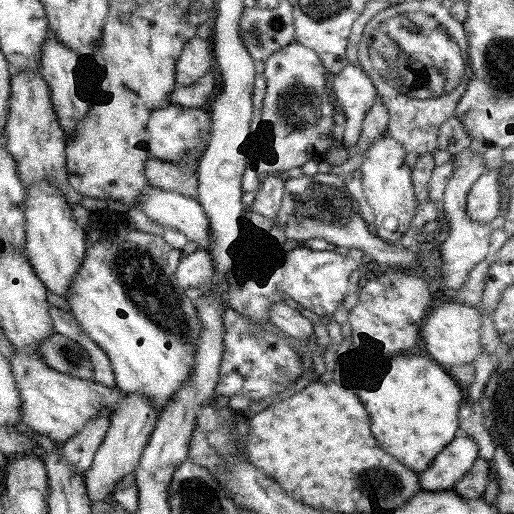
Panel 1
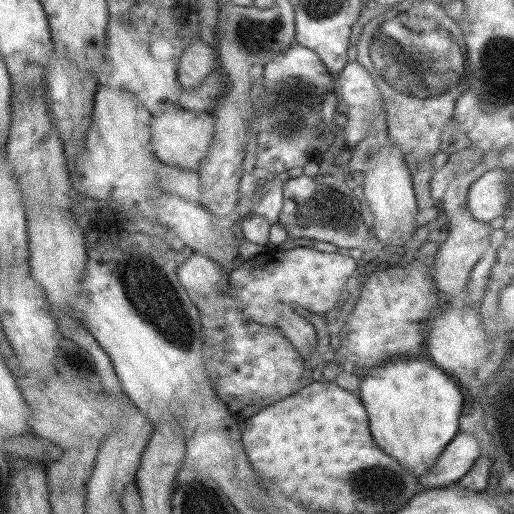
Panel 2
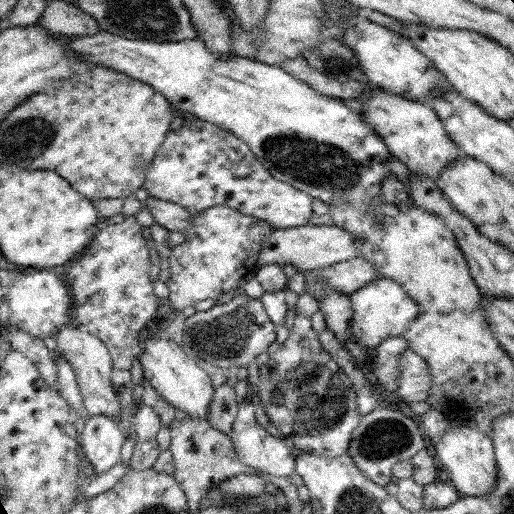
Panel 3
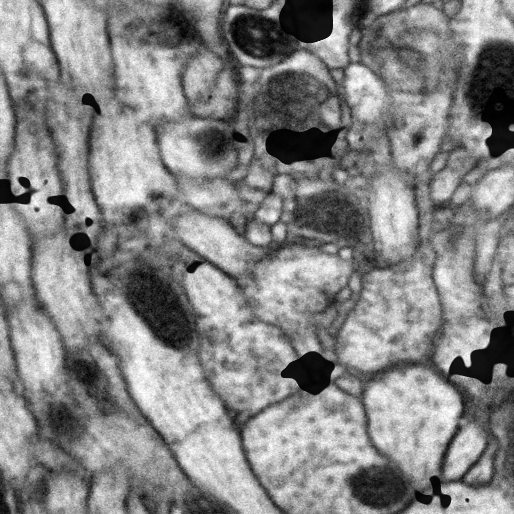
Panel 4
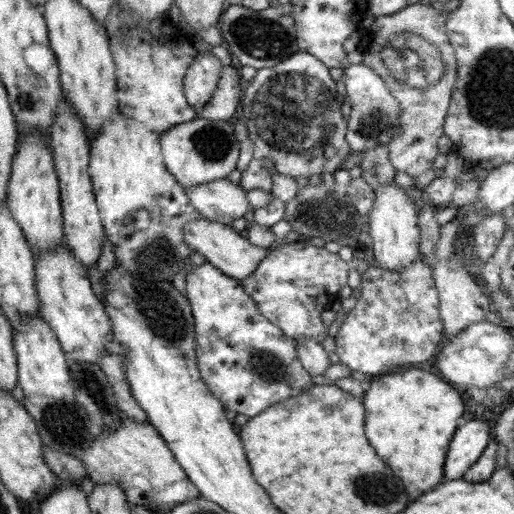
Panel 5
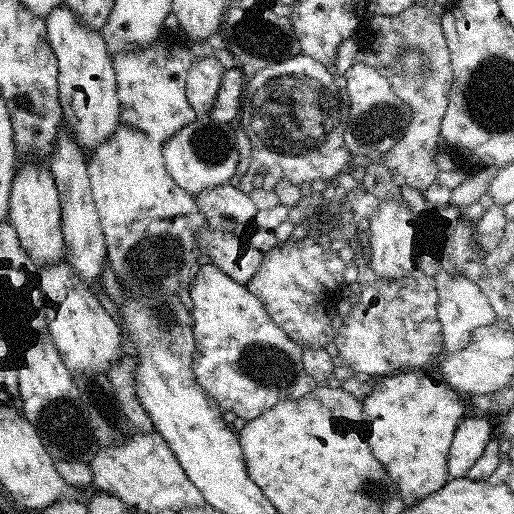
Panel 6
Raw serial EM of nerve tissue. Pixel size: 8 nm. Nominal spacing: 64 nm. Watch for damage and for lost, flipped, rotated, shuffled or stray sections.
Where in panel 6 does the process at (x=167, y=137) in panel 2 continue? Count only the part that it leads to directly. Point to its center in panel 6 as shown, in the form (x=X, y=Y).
(x=204, y=154)

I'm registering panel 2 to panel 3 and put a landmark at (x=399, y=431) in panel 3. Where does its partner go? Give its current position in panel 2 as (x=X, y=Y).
(x=241, y=33)

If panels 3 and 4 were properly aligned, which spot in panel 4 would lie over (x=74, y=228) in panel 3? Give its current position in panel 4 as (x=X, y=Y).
(x=390, y=386)

